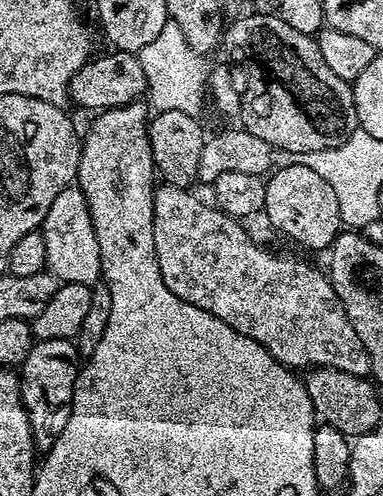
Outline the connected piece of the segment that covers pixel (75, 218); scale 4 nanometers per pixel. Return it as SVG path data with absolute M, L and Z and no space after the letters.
M71 186L60 190L48 206L48 214L40 229L44 246L48 249L47 269L63 284L89 284L102 280L100 242L96 242L96 230L92 226L92 214L82 189Z

